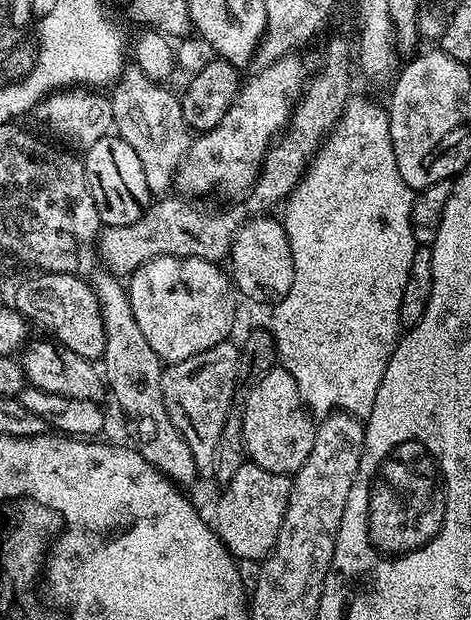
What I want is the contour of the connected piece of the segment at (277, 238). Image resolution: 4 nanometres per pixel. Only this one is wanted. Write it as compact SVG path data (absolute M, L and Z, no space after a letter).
M252 216L237 229L232 238L230 251L231 273L240 274L234 278L234 286L248 298L256 302L275 304L286 292L290 292L290 284L294 284L294 264L290 256L290 240L284 231L283 221L279 217Z

